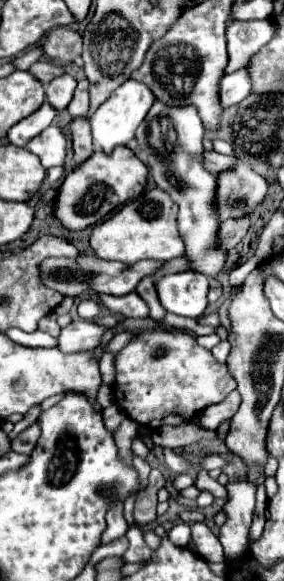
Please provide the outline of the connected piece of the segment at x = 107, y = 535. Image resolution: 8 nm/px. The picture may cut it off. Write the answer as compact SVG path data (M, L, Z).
M101 486L99 494L105 496L105 500L109 502L109 510L107 510L107 530L101 536L101 544L107 544L119 536L123 536L127 532L127 520L123 518L123 502L115 498L113 488L111 486Z

